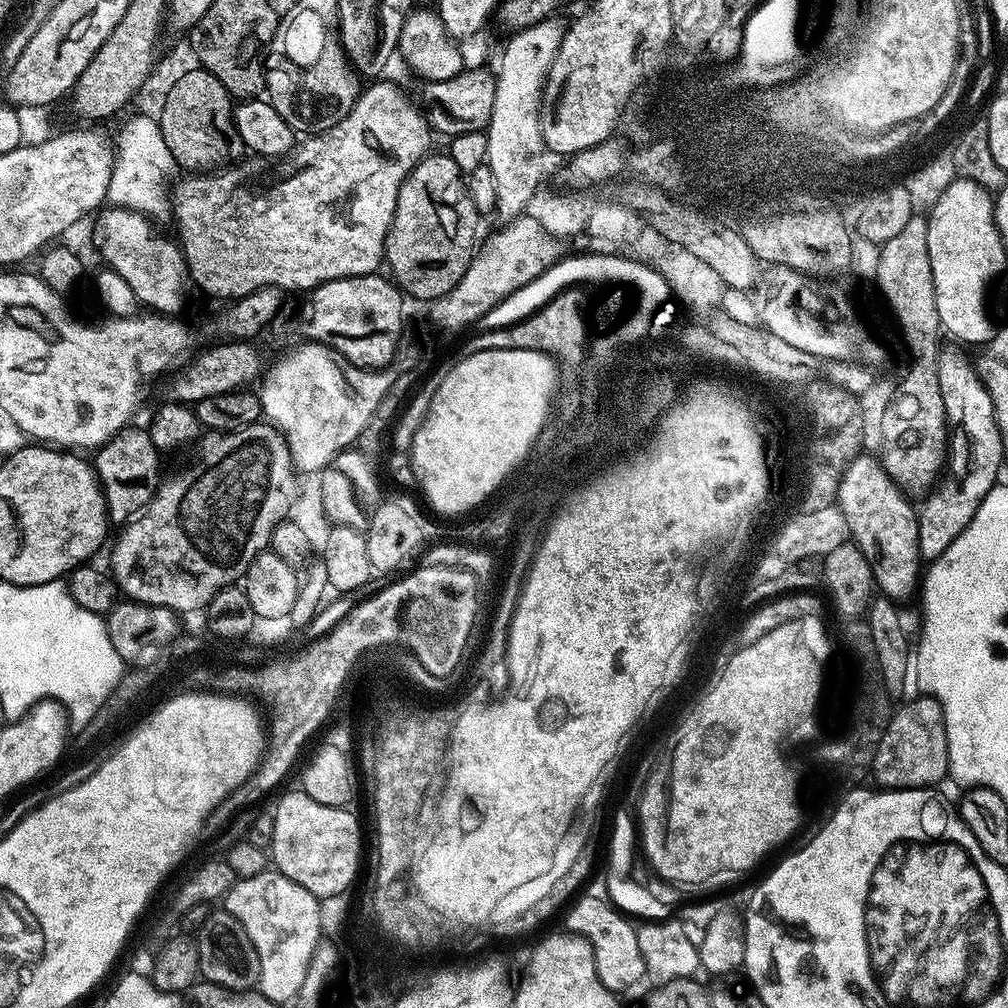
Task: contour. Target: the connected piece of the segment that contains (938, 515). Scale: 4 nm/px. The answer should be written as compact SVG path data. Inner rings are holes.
M941 347L937 354L938 388L945 402L950 429L950 451L946 468L948 472L952 471L952 476L945 475L939 481L935 491L919 505L916 518L920 555L928 562L936 560L948 540L964 527L968 519L974 518L978 506L982 506L982 498L986 498L986 494L990 494L990 490L996 487L996 475L1006 456L998 422L994 418L994 402L980 381L973 357L968 357L963 347L955 347Z

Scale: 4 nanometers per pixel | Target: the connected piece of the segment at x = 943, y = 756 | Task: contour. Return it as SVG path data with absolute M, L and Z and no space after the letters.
M923 694L917 700L904 704L889 719L888 726L882 734L881 742L872 757L870 771L876 775L881 789L899 790L901 788L930 788L939 785L940 779L948 776L948 739L944 729L944 715L937 700Z

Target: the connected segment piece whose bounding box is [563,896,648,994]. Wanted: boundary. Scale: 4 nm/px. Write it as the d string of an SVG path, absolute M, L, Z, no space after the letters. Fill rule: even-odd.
M584 896L571 901L572 909L568 912L563 926L569 933L588 940L593 947L594 966L602 986L609 992L623 994L632 988L640 979L645 979L648 967L642 958L642 950L638 947L637 925L614 903L605 901L600 896Z

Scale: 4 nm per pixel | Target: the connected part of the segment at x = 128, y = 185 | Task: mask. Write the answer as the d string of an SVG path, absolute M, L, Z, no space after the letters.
M136 116L124 128L129 148L117 147L110 174L110 186L106 197L109 205L125 208L152 218L155 212L169 211L170 188L168 175L174 169L174 161L160 133L160 125L148 116Z

